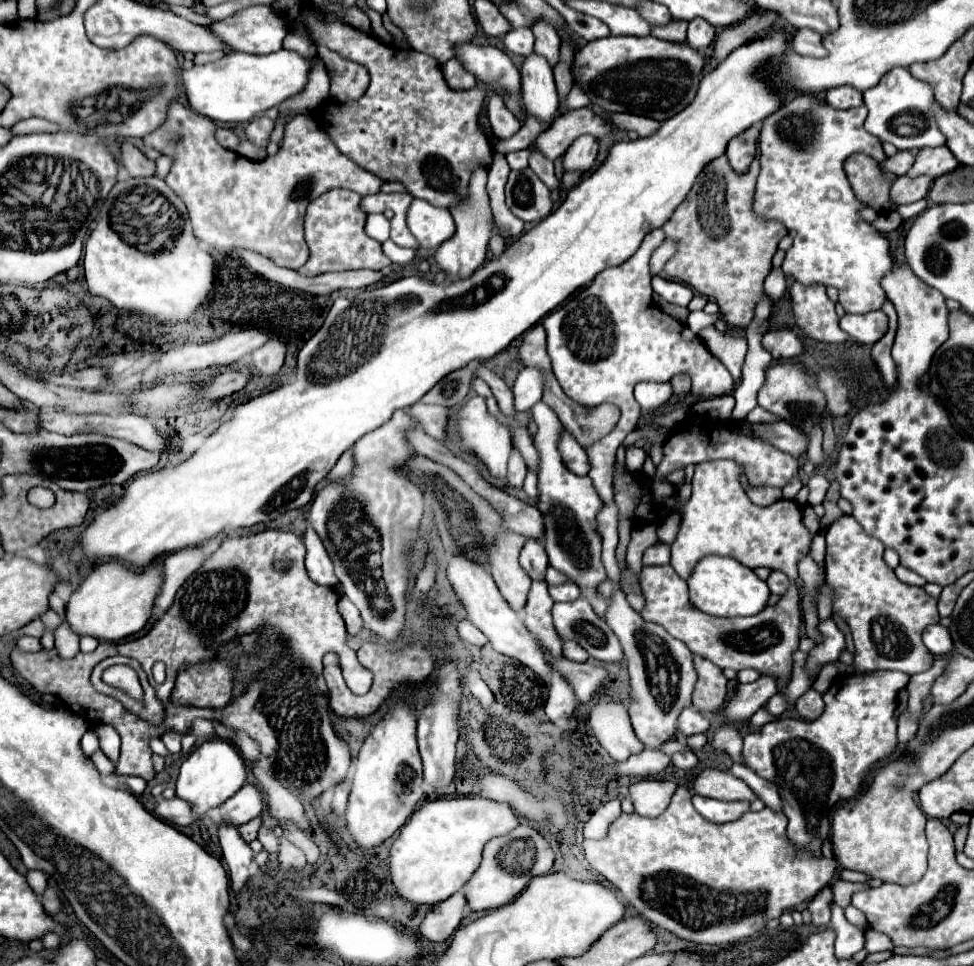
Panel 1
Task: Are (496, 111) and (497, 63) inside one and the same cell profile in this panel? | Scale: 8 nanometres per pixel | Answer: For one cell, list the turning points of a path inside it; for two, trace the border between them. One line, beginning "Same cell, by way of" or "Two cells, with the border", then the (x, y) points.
Two cells, with the border (489, 93), (499, 94), (503, 98), (507, 109), (510, 109), (511, 113), (517, 119), (520, 119), (523, 125)

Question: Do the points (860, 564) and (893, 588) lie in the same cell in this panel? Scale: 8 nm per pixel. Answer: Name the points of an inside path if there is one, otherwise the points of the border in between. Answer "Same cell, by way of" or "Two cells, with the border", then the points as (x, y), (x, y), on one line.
Same cell, by way of (856, 573), (883, 585)

